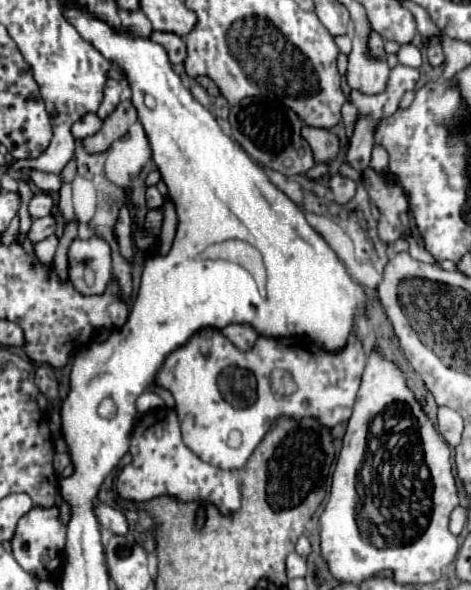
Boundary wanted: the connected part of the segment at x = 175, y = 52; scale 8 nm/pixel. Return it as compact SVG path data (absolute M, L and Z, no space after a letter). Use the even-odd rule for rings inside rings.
M151 32L149 38L165 48L165 52L169 54L169 62L171 62L171 64L181 64L181 62L185 60L185 56L187 56L185 42L183 42L177 34L169 34L169 32Z

